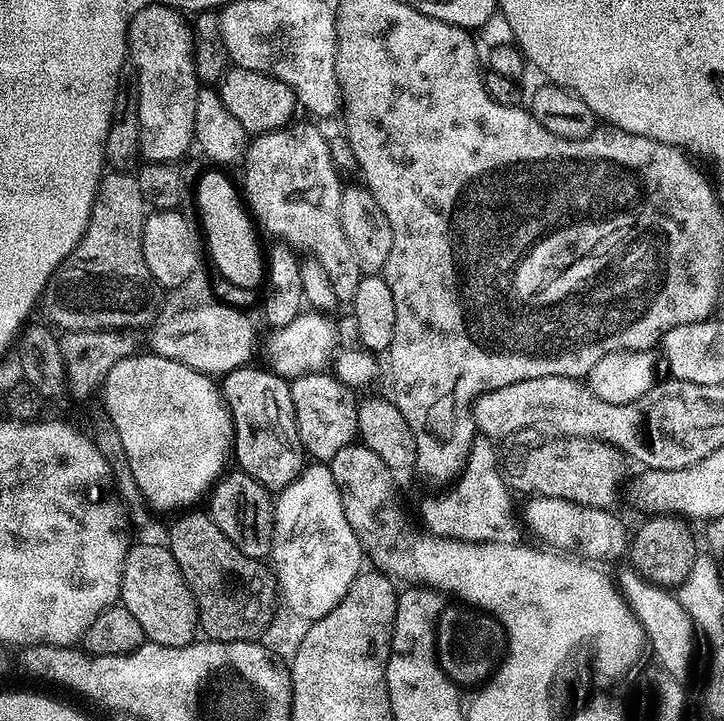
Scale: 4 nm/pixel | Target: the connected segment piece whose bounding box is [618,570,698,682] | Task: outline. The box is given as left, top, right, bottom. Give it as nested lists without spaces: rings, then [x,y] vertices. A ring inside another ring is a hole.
[[[635,570],[627,571],[618,576],[618,587],[642,626],[647,647],[656,655],[657,662],[664,667],[665,677],[687,681],[692,659],[696,656],[698,633],[695,622],[690,618],[690,614],[686,614],[686,610],[682,610],[682,602],[678,602],[675,591],[659,588],[657,584],[643,580]]]

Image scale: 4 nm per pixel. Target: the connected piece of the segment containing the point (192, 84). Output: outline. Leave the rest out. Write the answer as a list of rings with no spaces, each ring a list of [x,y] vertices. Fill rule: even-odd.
[[[162,2],[140,8],[128,22],[128,56],[140,81],[134,87],[136,113],[140,119],[140,154],[153,164],[180,162],[195,141],[195,104],[198,91],[192,57],[189,21]]]

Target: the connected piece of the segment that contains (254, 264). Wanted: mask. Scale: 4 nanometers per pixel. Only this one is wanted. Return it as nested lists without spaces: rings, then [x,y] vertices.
[[[227,171],[204,172],[196,184],[196,204],[200,207],[199,227],[202,240],[206,245],[206,256],[212,259],[211,267],[222,278],[234,282],[234,286],[246,286],[259,289],[266,280],[266,252],[260,249],[260,240],[256,237],[257,225],[246,207],[241,189],[232,185]]]

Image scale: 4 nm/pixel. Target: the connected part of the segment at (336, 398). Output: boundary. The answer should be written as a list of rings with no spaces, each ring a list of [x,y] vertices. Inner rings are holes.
[[[331,371],[308,372],[305,376],[295,377],[290,384],[290,398],[294,402],[294,414],[300,441],[305,453],[313,461],[330,462],[342,446],[353,443],[358,436],[358,396],[349,385],[342,383]]]

